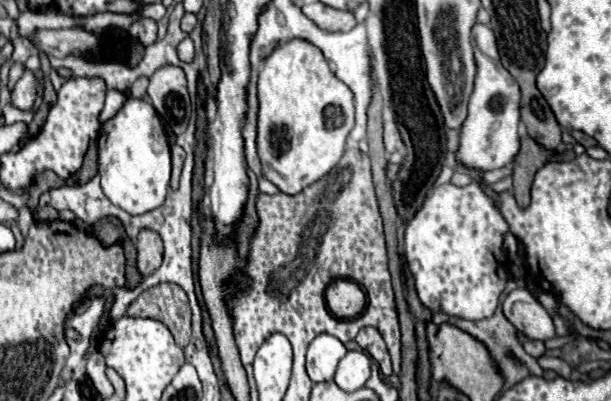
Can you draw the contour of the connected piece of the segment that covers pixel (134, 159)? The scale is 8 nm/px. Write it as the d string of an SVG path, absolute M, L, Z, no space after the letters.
M128 99L124 107L106 123L102 123L102 131L98 137L98 153L100 153L100 167L98 175L102 181L102 189L106 197L124 209L130 215L140 215L146 211L152 211L164 203L166 189L170 183L170 145L164 133L164 127L160 123L160 117L156 115L154 107L144 99Z

